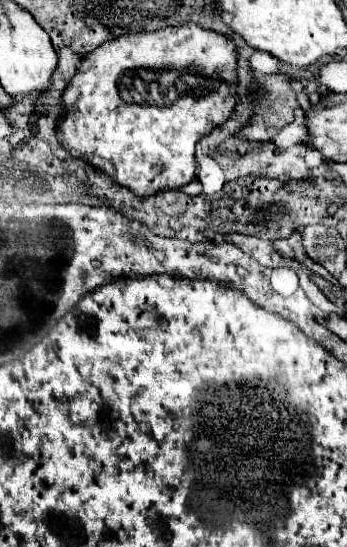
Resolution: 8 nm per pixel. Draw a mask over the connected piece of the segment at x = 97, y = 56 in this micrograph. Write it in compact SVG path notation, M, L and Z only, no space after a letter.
M184 23L178 27L166 27L166 29L158 29L158 31L126 33L126 35L120 35L120 37L100 45L96 51L92 51L92 53L88 53L88 57L84 57L84 63L78 67L76 75L72 77L72 81L68 83L68 87L64 91L64 101L62 101L64 111L62 111L62 121L58 125L58 137L60 137L60 143L66 147L66 151L72 157L92 163L94 167L104 171L108 177L112 177L116 183L128 187L134 195L150 197L150 195L158 193L160 189L180 189L196 179L196 157L194 157L196 143L204 135L208 135L214 127L224 125L230 119L230 115L234 113L238 101L232 93L232 87L236 87L236 83L238 83L238 49L228 35L216 33L212 29L200 29L200 25L192 25L192 23Z

